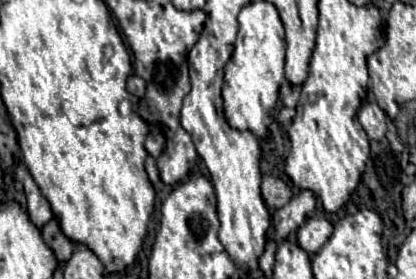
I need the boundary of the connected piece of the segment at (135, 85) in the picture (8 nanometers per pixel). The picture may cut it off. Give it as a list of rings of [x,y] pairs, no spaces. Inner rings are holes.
[[[129,76],[129,80],[127,80],[127,90],[129,90],[129,94],[133,94],[135,98],[143,98],[143,94],[145,94],[145,80],[139,78],[139,76]]]

